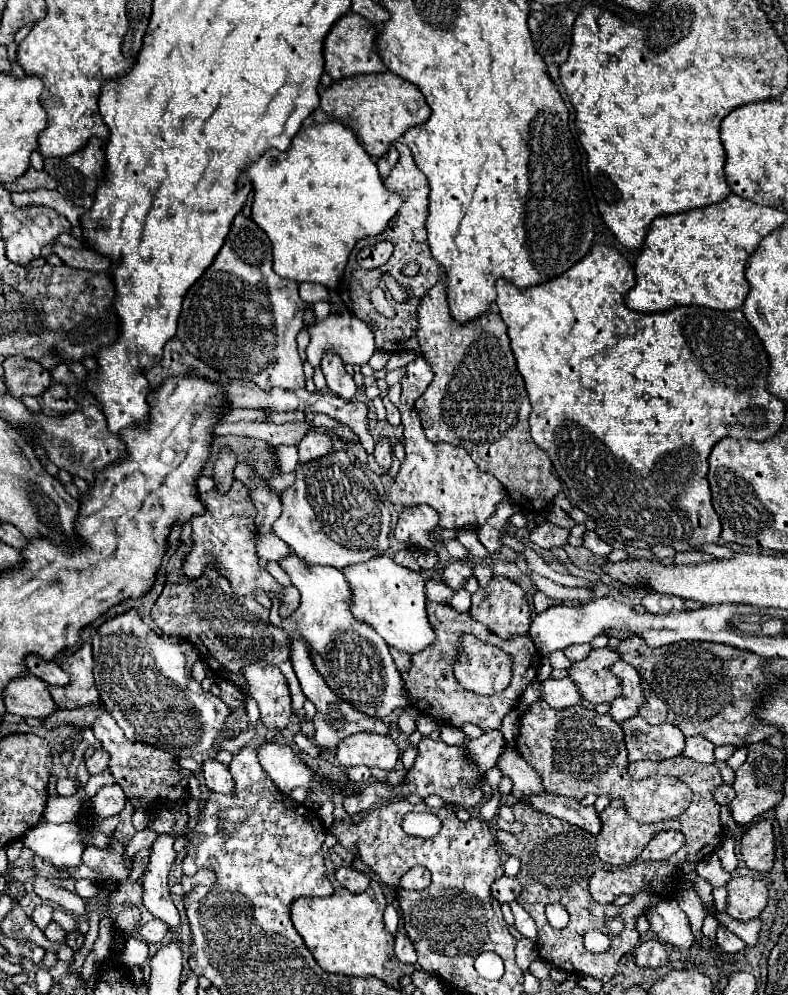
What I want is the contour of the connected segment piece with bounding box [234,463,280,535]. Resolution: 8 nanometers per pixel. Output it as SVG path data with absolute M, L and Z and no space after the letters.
M246 463L236 465L234 477L240 479L250 489L250 497L252 497L252 501L256 505L256 511L258 511L258 515L256 515L256 529L260 533L264 533L264 535L272 533L272 523L274 523L274 519L280 513L278 493L268 491L266 481L256 477L254 471Z

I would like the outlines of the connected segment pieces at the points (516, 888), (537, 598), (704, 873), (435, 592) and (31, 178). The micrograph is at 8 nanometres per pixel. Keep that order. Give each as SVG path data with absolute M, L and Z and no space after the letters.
M500 877L498 881L492 883L492 895L500 901L500 903L512 903L518 899L518 895L522 893L522 885L518 881L518 877Z
M536 591L536 593L534 593L534 609L536 609L536 613L542 613L542 611L548 609L548 607L559 606L562 604L564 604L563 601L550 598L548 595L544 595L542 591Z
M708 855L704 861L696 865L696 871L700 877L712 881L712 885L726 885L730 881L730 875L720 869L718 855Z
M426 571L422 572L424 572L424 576L427 577L425 592L427 592L428 599L442 604L449 603L453 597L454 591L443 583L437 583L440 581L435 581L435 577L430 578Z
M30 167L22 177L18 177L12 183L2 183L8 191L34 191L34 189L54 189L54 179L50 175L46 175L44 171L36 171L34 167Z

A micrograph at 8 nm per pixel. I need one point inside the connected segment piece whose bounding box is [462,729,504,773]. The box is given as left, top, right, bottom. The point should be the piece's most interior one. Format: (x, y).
(484, 751)

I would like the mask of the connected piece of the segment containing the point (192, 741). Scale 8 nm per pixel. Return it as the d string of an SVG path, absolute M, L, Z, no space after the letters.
M136 611L104 623L92 641L94 679L106 711L122 727L130 741L160 747L174 757L192 757L212 749L218 733L224 731L228 707L220 697L202 691L190 675L198 651L190 643L170 643L142 623Z

